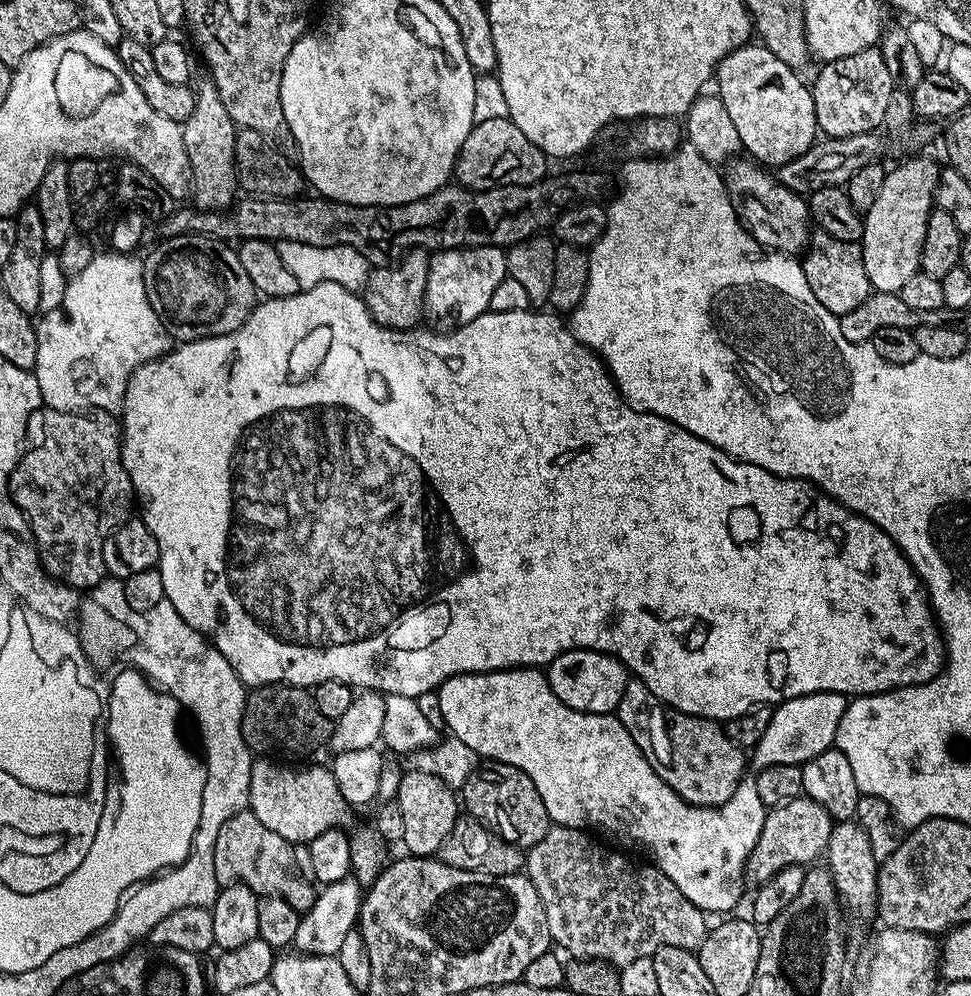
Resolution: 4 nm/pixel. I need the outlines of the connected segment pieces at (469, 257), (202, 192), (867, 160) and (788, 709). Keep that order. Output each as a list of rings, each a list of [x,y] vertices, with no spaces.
[[[482,246],[481,248],[445,248],[430,259],[430,274],[426,282],[424,307],[427,315],[445,320],[445,325],[459,326],[474,322],[488,311],[490,298],[502,282],[508,270],[508,258],[503,248]]]
[[[204,78],[200,85],[195,85],[196,101],[194,110],[188,121],[182,125],[184,129],[184,145],[188,151],[188,170],[190,173],[190,196],[193,196],[195,207],[200,210],[231,209],[238,196],[238,177],[236,175],[236,159],[234,158],[234,142],[236,141],[236,123],[226,114],[226,106],[222,106],[222,98],[211,79]]]
[[[874,131],[866,134],[854,134],[853,136],[834,136],[817,139],[812,148],[806,150],[806,154],[779,165],[775,169],[774,175],[782,186],[786,186],[791,192],[799,192],[801,194],[811,194],[823,188],[839,188],[847,185],[848,180],[854,178],[854,174],[858,174],[858,170],[862,170],[862,166],[870,166],[881,159],[880,155],[884,152],[884,140],[880,135],[879,131]]]
[[[815,692],[798,698],[790,698],[772,708],[770,726],[766,726],[766,734],[751,749],[750,760],[756,763],[757,769],[769,768],[775,764],[798,764],[804,765],[806,761],[812,760],[826,749],[833,747],[838,734],[838,722],[842,722],[842,714],[846,714],[849,697],[842,692]]]

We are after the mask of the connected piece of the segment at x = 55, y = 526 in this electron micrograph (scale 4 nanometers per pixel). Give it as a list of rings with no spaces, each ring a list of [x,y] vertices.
[[[50,408],[43,416],[40,441],[21,455],[16,469],[8,475],[8,493],[20,507],[24,519],[32,525],[44,571],[72,590],[92,590],[106,576],[102,558],[106,538],[129,519],[131,512],[128,511],[134,508],[132,483],[122,466],[120,453],[122,428],[110,412],[59,412]]]

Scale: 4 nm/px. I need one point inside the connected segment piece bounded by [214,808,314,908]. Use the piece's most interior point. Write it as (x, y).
(246, 852)

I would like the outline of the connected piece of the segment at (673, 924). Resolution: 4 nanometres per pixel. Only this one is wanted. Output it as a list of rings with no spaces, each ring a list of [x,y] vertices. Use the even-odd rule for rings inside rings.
[[[558,824],[549,826],[542,842],[538,842],[532,848],[527,849],[526,875],[531,880],[534,890],[538,890],[538,898],[542,898],[542,910],[546,910],[546,926],[552,935],[552,944],[557,949],[565,948],[569,952],[567,954],[569,957],[577,960],[603,960],[605,964],[610,964],[617,970],[626,967],[630,962],[638,962],[638,958],[652,957],[662,946],[678,946],[687,952],[696,952],[710,931],[709,917],[706,913],[698,906],[694,906],[694,902],[690,902],[690,898],[686,898],[686,894],[682,894],[682,890],[678,890],[678,886],[674,886],[674,882],[670,882],[670,878],[659,868],[651,863],[648,863],[649,865],[635,864],[634,861],[627,860],[622,853],[611,852],[610,849],[595,844],[591,838],[593,839],[587,831],[579,828],[567,828]]]

